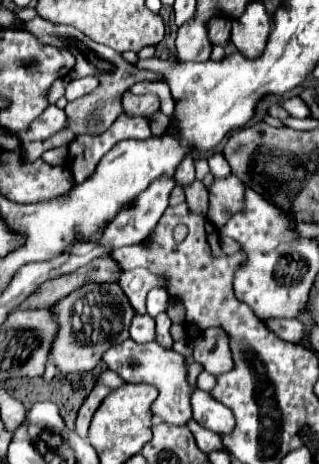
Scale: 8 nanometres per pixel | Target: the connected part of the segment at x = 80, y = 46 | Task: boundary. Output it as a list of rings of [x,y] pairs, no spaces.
[[[35,17],[35,19],[27,21],[23,25],[23,29],[27,29],[31,35],[39,37],[39,41],[43,41],[43,45],[55,45],[59,49],[67,49],[67,51],[75,53],[75,69],[69,73],[71,79],[79,79],[83,75],[97,75],[97,79],[99,79],[99,89],[95,89],[87,97],[81,97],[79,101],[67,103],[67,107],[65,107],[65,113],[69,115],[67,129],[61,129],[59,133],[55,133],[53,137],[49,137],[45,141],[35,141],[35,143],[23,145],[25,161],[39,159],[47,149],[65,147],[65,145],[69,145],[73,141],[73,137],[77,137],[81,133],[89,133],[89,135],[103,133],[123,113],[121,97],[133,83],[137,83],[139,79],[145,79],[145,81],[163,81],[165,79],[161,73],[135,69],[131,63],[123,61],[123,57],[119,57],[117,51],[113,51],[111,47],[105,47],[105,45],[99,45],[99,43],[91,41],[89,37],[85,37],[81,31],[77,31],[71,25],[55,25],[51,21]]]

